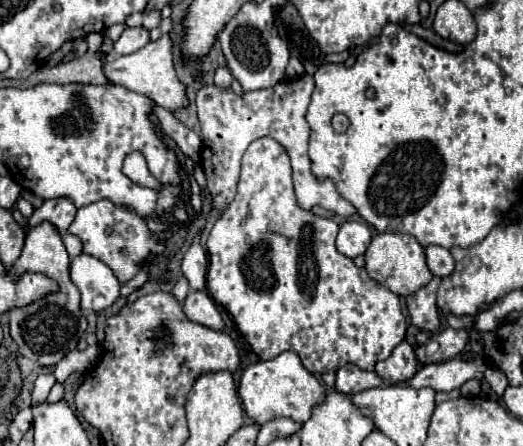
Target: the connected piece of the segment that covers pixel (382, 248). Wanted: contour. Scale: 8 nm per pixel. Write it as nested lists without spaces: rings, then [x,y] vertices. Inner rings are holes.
[[[377,233],[365,251],[365,269],[369,277],[377,279],[383,287],[397,295],[411,295],[431,281],[431,271],[425,263],[425,251],[413,235],[405,233]]]

